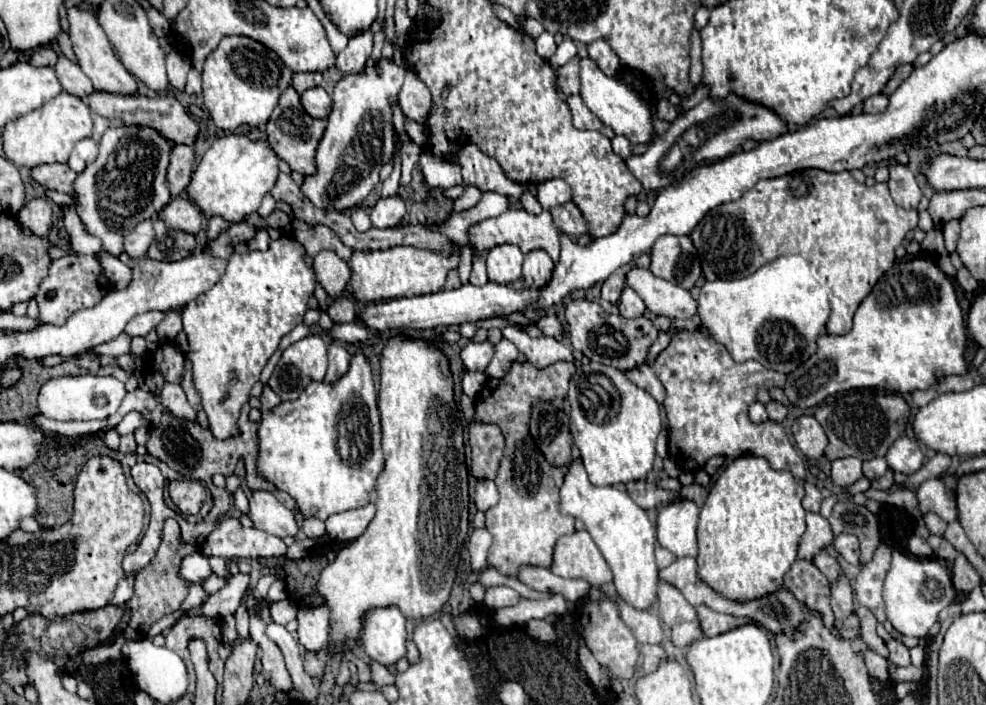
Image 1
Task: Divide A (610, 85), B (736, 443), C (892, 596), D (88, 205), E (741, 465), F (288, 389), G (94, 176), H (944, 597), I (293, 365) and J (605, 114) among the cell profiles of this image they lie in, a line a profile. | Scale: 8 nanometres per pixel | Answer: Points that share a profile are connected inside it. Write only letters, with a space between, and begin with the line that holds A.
A J
B
C H
D G
E
F I

